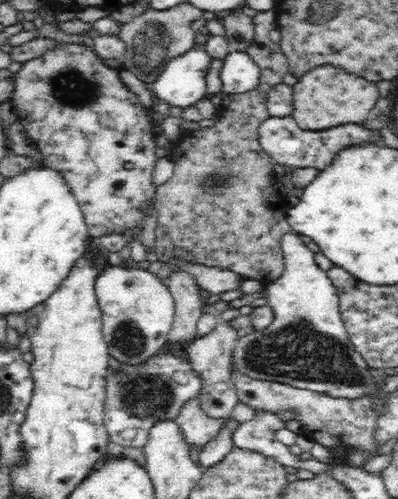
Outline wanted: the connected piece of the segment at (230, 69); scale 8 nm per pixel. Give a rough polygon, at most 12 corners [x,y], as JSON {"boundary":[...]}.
{"boundary":[[247,52],[223,59],[221,91],[242,94],[259,85]]}

